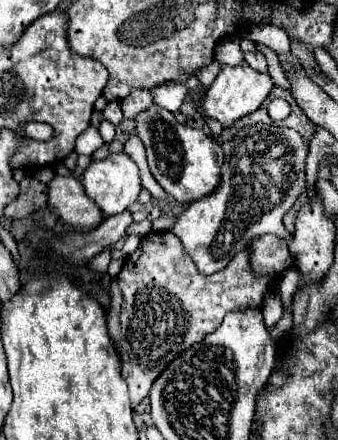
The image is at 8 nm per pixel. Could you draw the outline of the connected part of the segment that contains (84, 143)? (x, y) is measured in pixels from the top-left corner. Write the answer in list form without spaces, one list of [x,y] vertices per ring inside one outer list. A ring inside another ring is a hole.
[[[89,126],[79,138],[77,138],[77,144],[75,144],[75,152],[77,154],[85,154],[85,156],[93,156],[95,150],[99,150],[103,146],[103,140],[99,136],[99,130]]]

